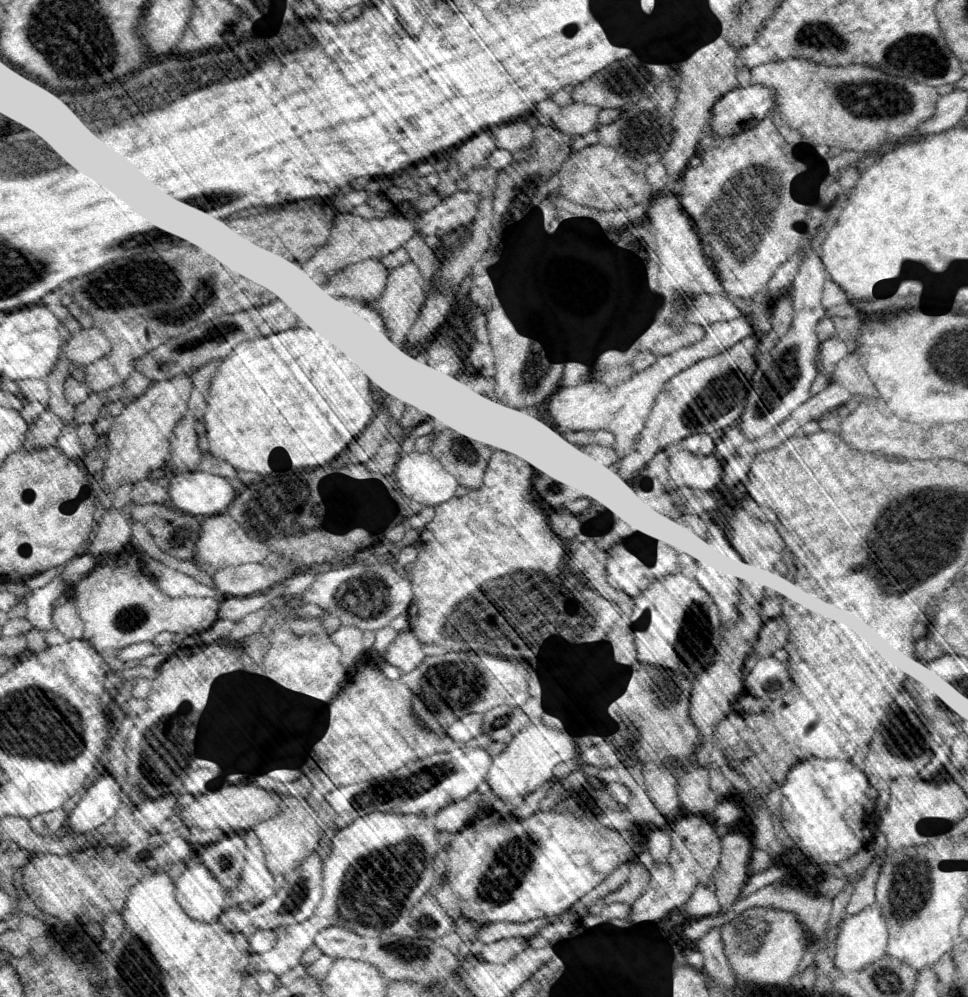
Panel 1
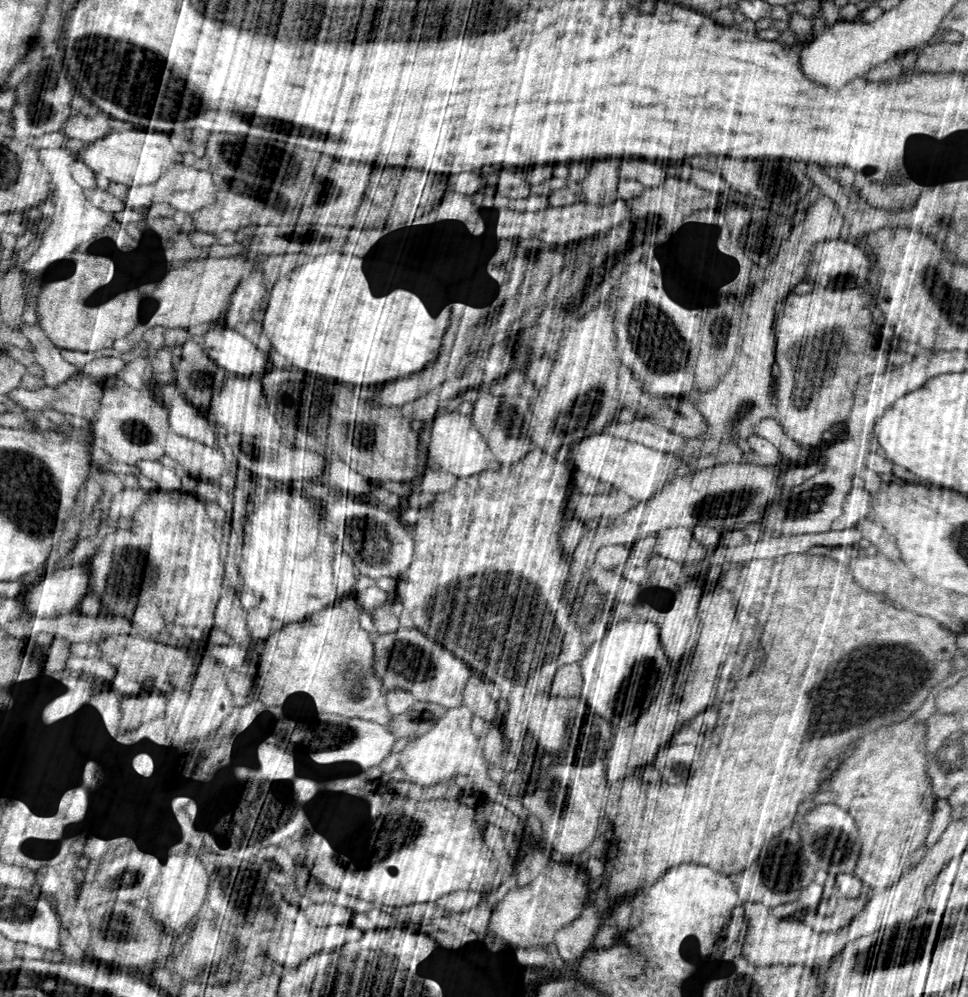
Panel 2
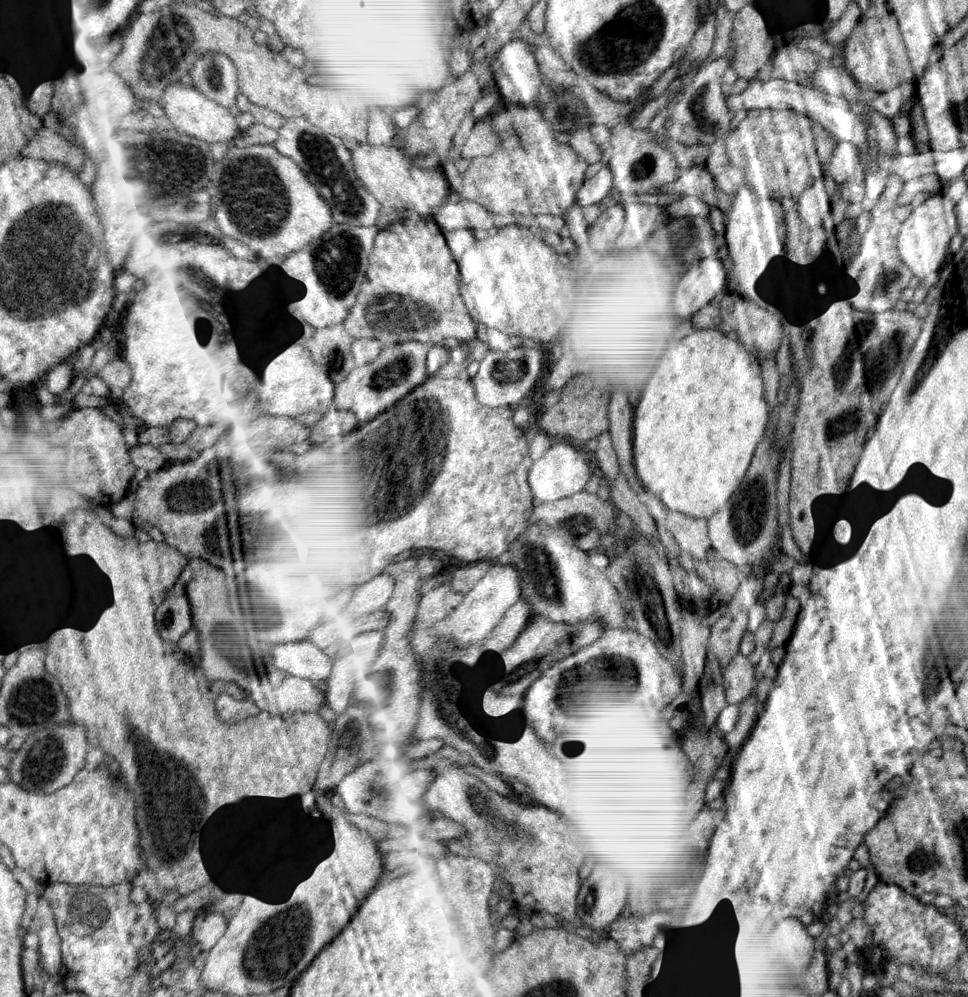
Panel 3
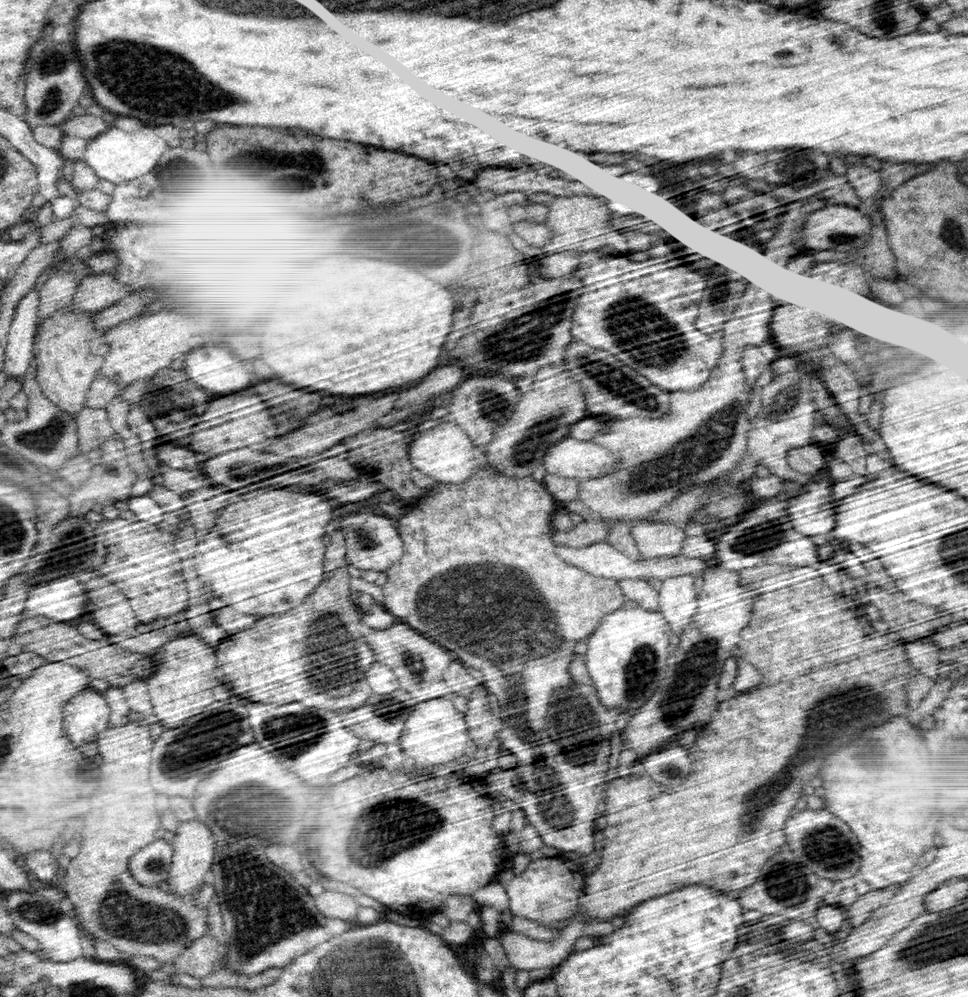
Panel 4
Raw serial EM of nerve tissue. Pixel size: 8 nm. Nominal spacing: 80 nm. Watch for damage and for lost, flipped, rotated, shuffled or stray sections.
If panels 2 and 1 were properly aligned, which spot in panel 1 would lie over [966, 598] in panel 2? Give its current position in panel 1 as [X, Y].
[961, 418]

